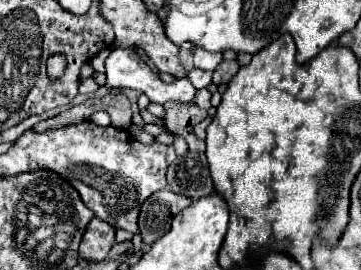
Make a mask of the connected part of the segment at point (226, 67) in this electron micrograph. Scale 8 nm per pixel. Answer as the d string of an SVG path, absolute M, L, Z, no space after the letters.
M223 60L215 70L213 70L213 84L219 86L219 84L227 84L233 74L237 74L239 70L239 64L235 60Z

